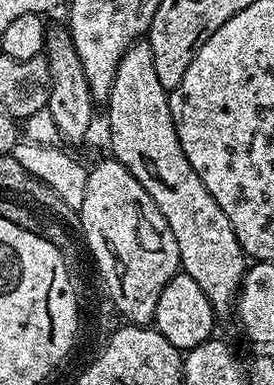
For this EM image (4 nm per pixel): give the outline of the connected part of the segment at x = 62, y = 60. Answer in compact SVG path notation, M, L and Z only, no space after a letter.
M62 24L59 25L51 25L48 28L43 48L47 58L47 70L51 76L47 110L49 115L53 116L60 138L64 142L67 140L71 143L79 143L86 137L91 127L97 103L89 91L85 71L81 67L81 59L77 59L77 47L73 47L71 31Z

